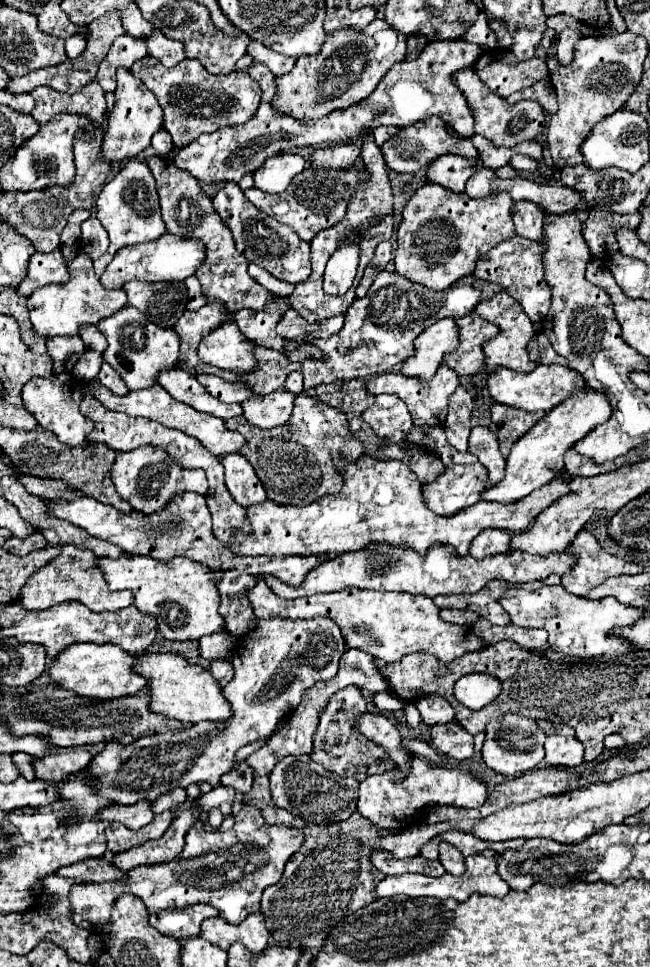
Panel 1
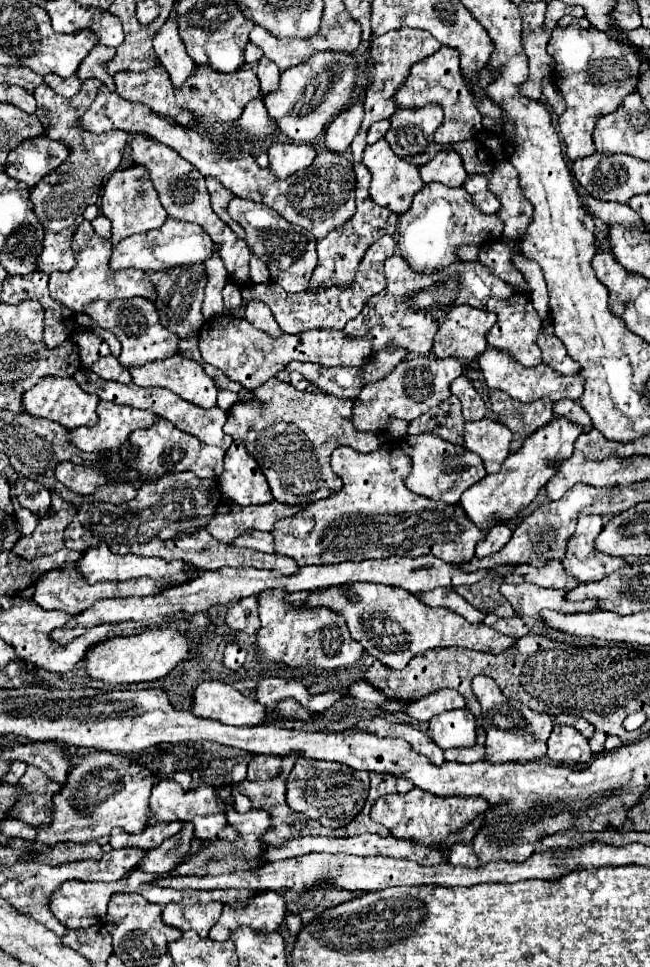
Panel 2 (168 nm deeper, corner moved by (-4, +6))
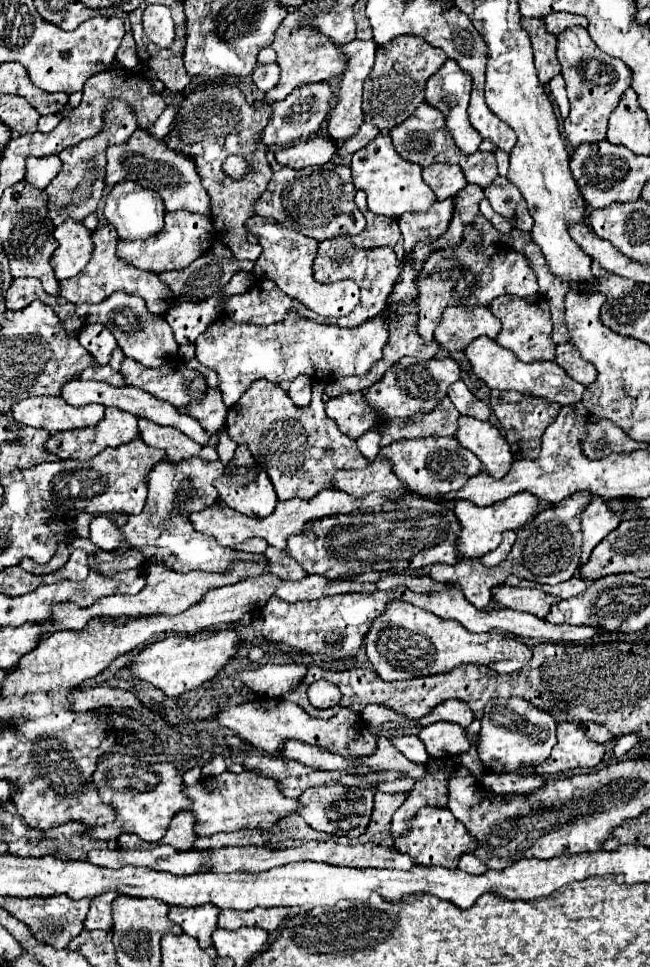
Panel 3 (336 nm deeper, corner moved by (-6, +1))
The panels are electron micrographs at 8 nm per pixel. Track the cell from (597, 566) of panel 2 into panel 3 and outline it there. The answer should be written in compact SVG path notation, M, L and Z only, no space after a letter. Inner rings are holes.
M593 498L593 502L585 508L581 516L581 532L583 532L583 548L581 548L581 564L585 564L593 552L593 548L619 526L621 518L609 510L603 498Z

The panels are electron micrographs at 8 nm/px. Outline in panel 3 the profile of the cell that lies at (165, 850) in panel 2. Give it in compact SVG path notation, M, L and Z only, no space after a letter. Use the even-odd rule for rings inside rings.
M101 894L101 898L93 898L91 900L91 908L89 914L85 918L85 928L87 930L111 930L113 920L111 920L111 902L117 898L119 894Z

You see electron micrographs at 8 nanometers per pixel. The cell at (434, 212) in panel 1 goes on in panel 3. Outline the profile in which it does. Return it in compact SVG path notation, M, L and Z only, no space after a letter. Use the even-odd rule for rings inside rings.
M455 198L437 200L427 212L423 214L405 214L399 218L399 228L403 234L403 248L409 254L417 242L425 242L429 238L441 238L449 228L453 218Z

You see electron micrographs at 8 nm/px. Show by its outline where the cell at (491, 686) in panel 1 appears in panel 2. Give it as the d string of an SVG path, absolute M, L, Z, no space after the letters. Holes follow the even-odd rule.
M475 677L473 681L473 693L477 695L481 703L481 717L483 717L483 729L485 729L485 759L491 763L529 763L529 761L541 761L547 751L547 739L553 729L553 719L545 713L537 713L519 701L507 699L495 681L491 677Z

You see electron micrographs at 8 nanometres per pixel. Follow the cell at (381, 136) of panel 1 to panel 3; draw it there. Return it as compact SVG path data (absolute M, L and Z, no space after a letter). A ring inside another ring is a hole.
M363 124L361 128L359 128L359 132L353 136L353 138L349 138L347 142L343 142L341 146L339 146L339 150L337 150L337 154L339 156L349 156L349 154L355 154L357 150L361 150L361 148L365 148L375 136L379 134L379 130L375 128L375 126L369 126L369 124Z

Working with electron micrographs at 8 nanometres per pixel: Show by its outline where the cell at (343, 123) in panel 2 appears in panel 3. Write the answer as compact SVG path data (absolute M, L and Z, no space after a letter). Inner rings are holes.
M353 40L349 44L345 44L341 48L347 56L349 56L349 66L341 78L341 90L339 90L339 104L331 110L329 118L327 118L327 126L329 126L329 136L335 142L345 142L347 138L353 138L353 134L357 134L359 126L363 124L363 108L361 108L361 94L363 94L363 82L365 78L371 74L373 70L373 62L375 62L375 50L377 44L373 40L361 42L361 40Z

